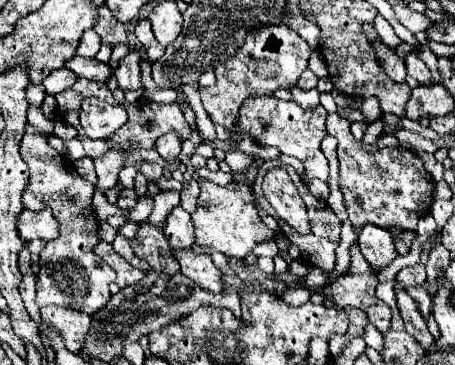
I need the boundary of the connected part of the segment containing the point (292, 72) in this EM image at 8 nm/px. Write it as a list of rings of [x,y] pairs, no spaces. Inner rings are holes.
[[[270,26],[258,32],[248,34],[244,46],[226,62],[216,66],[216,84],[208,88],[200,88],[200,98],[204,108],[214,124],[222,124],[232,130],[230,138],[240,138],[242,132],[236,128],[240,104],[250,96],[272,94],[276,88],[290,88],[298,82],[300,74],[308,66],[312,50],[310,46],[290,28],[286,26]]]

